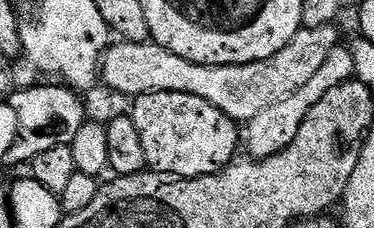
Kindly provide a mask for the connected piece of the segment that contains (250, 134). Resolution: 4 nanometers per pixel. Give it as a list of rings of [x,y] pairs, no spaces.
[[[350,47],[335,48],[333,54],[325,58],[321,70],[317,70],[317,74],[313,74],[313,78],[309,78],[309,82],[305,82],[305,86],[301,86],[297,94],[289,94],[289,98],[277,102],[277,106],[269,106],[266,110],[261,110],[257,118],[250,120],[245,128],[245,148],[251,151],[248,153],[256,160],[264,160],[285,150],[285,146],[289,146],[289,142],[297,138],[297,130],[301,130],[301,122],[305,122],[305,114],[309,114],[309,110],[313,110],[313,106],[317,106],[317,102],[321,102],[321,98],[325,98],[325,94],[329,94],[333,86],[341,86],[345,81],[352,79],[354,74],[355,63]]]

